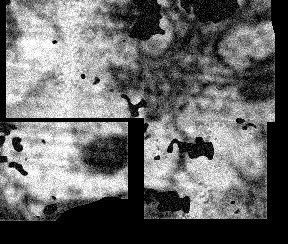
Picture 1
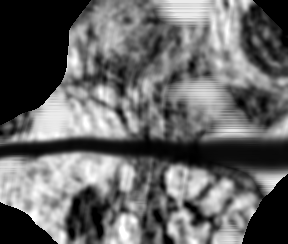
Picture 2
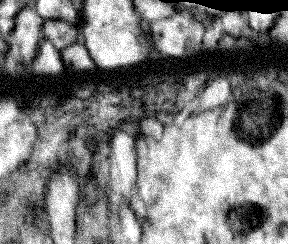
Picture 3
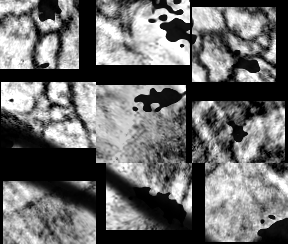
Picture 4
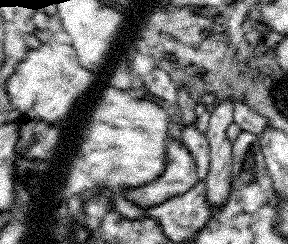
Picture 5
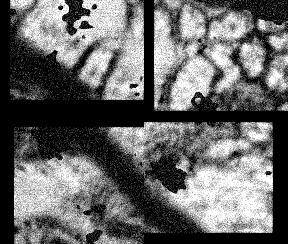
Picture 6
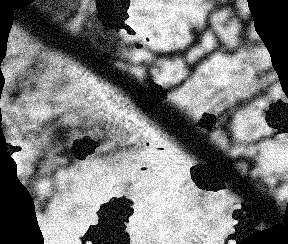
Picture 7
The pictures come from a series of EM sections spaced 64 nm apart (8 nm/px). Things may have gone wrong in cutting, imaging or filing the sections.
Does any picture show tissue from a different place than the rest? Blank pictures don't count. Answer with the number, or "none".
5

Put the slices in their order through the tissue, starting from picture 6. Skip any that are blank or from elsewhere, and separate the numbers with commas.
6, 4, 1, 7, 2, 3

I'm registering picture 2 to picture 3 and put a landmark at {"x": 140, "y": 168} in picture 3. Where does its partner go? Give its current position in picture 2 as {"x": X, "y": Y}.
{"x": 126, "y": 125}

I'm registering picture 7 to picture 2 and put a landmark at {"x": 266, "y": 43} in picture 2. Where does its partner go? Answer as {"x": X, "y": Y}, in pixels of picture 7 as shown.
{"x": 47, "y": 0}

